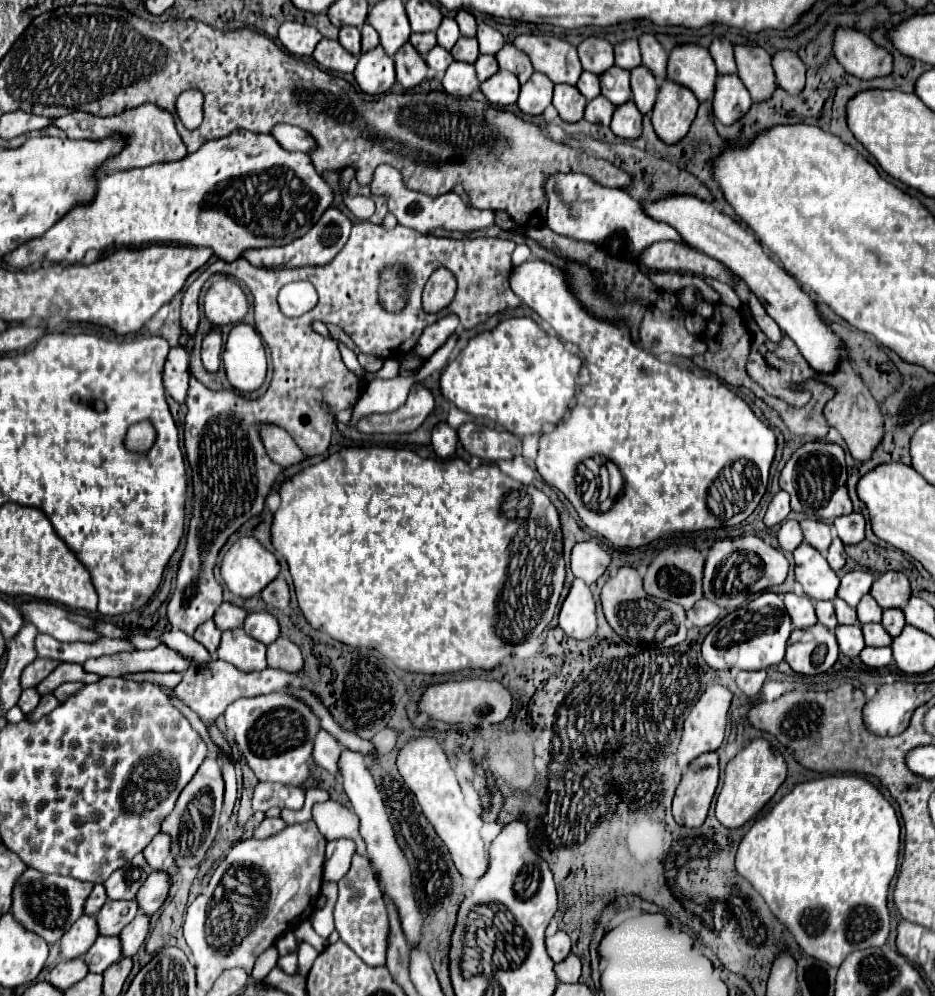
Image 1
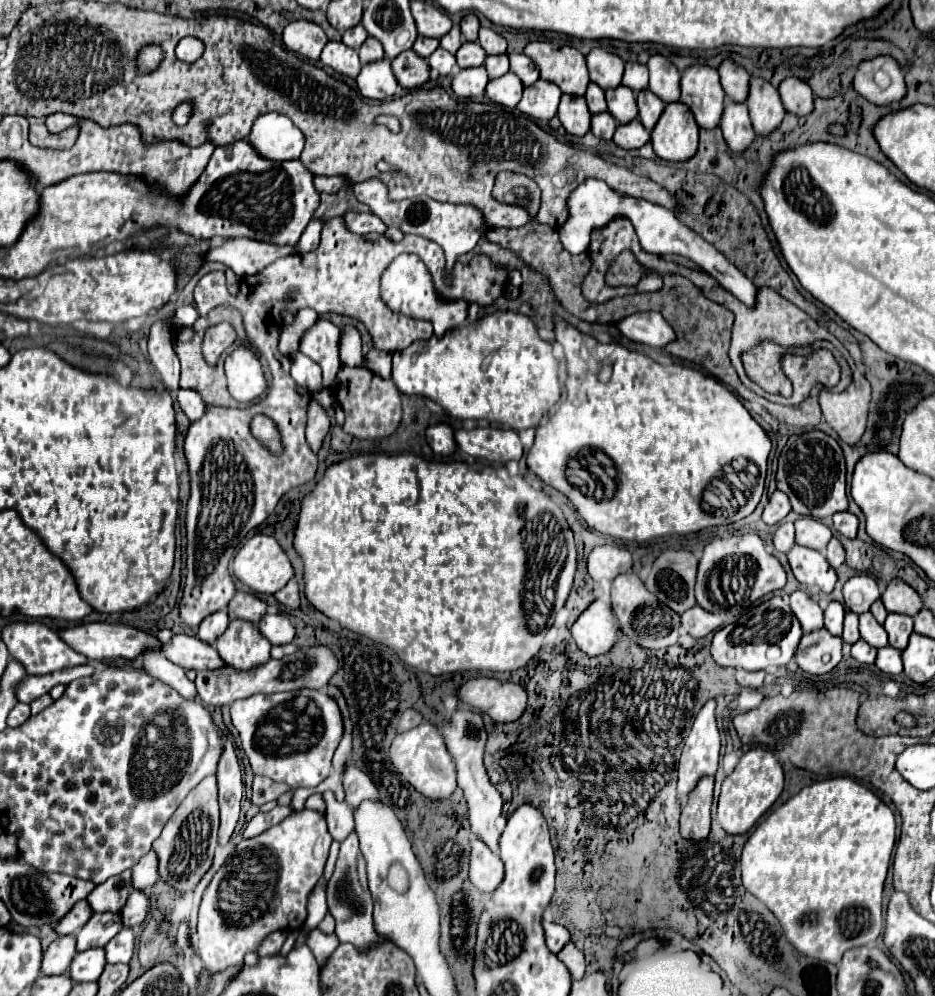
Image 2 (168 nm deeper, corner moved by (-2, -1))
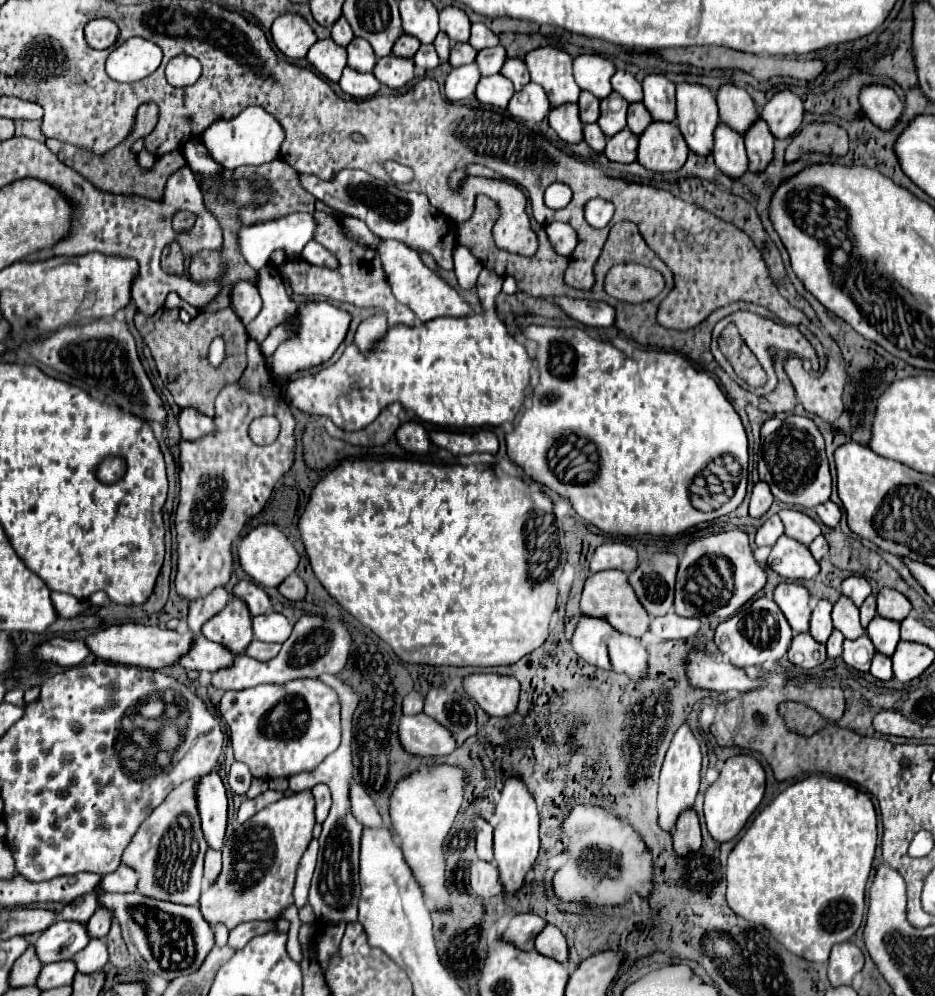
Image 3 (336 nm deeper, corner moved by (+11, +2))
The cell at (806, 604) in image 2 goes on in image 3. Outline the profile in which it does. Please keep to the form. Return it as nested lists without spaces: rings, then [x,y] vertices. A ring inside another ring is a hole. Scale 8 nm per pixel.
[[[779,583],[775,589],[775,603],[787,617],[791,629],[795,633],[807,633],[809,631],[809,593],[803,585],[797,583]]]

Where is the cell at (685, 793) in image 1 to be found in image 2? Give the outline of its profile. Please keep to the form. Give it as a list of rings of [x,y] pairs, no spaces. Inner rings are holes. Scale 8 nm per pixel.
[[[714,778],[700,780],[694,792],[688,796],[686,806],[682,806],[680,834],[686,840],[706,840],[710,834],[710,806],[712,806]]]

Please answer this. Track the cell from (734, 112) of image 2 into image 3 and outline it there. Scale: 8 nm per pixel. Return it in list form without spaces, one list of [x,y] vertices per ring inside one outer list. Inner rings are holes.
[[[719,123],[715,129],[715,147],[713,157],[717,167],[729,177],[741,177],[747,169],[747,155],[743,145],[743,135],[733,129],[727,129],[725,123]]]

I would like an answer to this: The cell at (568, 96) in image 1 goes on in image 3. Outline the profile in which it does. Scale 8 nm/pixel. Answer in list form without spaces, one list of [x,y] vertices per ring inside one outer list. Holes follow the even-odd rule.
[[[559,105],[557,109],[551,109],[549,125],[567,143],[579,143],[583,139],[583,123],[577,105]]]

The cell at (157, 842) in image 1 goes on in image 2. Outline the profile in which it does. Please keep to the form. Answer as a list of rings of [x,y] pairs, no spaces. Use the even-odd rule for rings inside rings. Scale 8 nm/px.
[[[148,852],[136,866],[132,866],[132,886],[134,890],[150,892],[156,880],[158,880],[158,860],[154,860],[154,852]]]

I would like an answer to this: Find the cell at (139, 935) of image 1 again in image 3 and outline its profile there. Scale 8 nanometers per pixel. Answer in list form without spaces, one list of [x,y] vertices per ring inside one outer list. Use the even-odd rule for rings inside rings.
[[[91,939],[89,945],[85,949],[81,949],[81,953],[77,953],[75,965],[79,973],[95,973],[101,971],[105,967],[105,963],[109,961],[109,953],[107,953],[107,943],[103,939]]]

